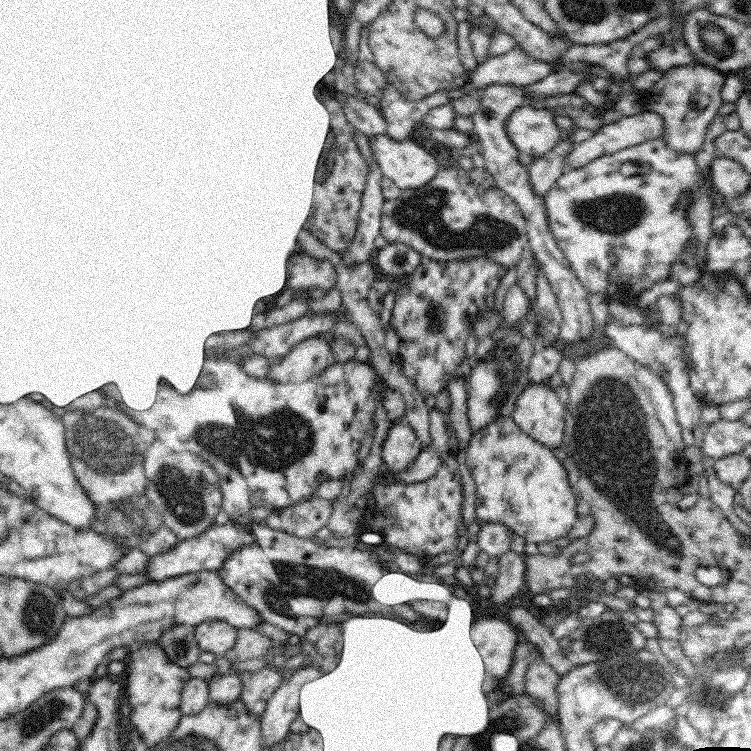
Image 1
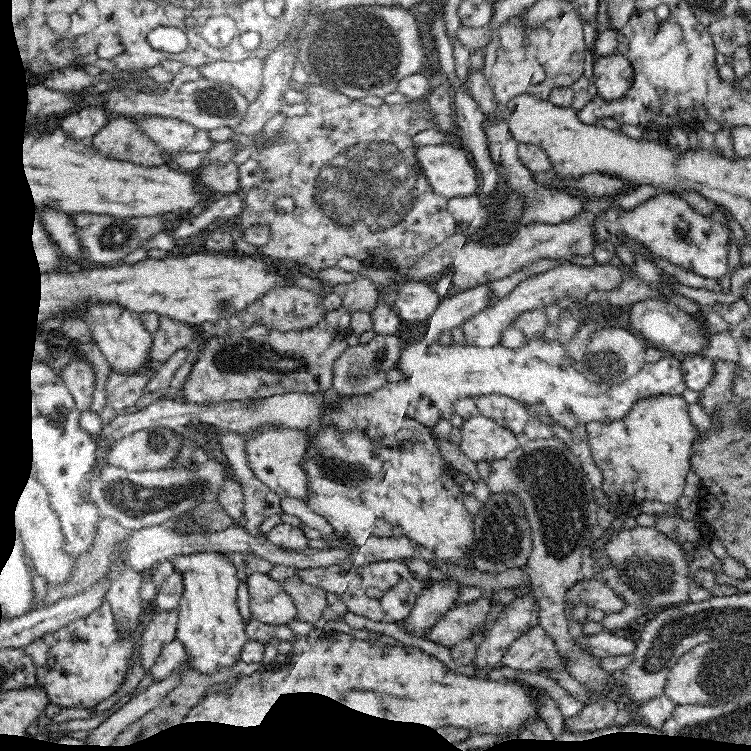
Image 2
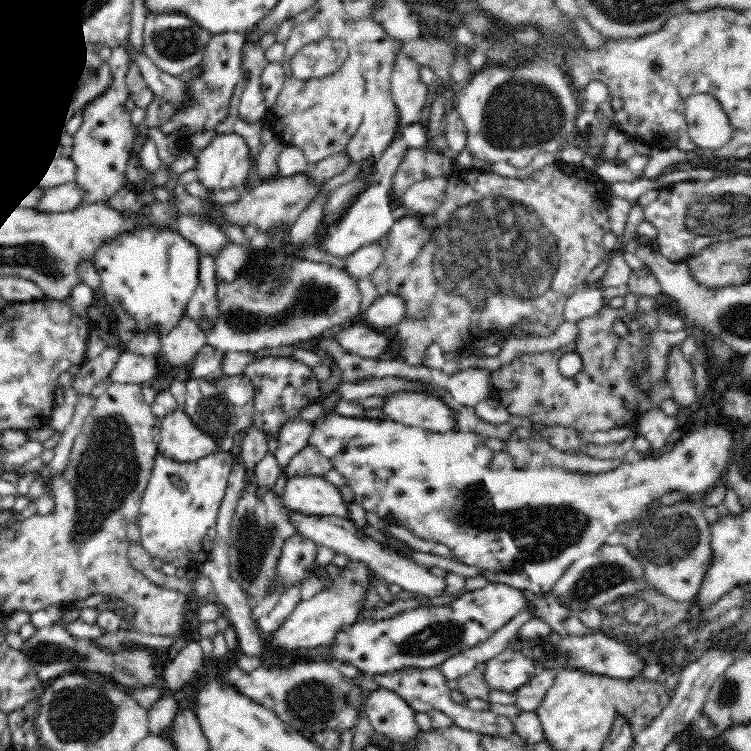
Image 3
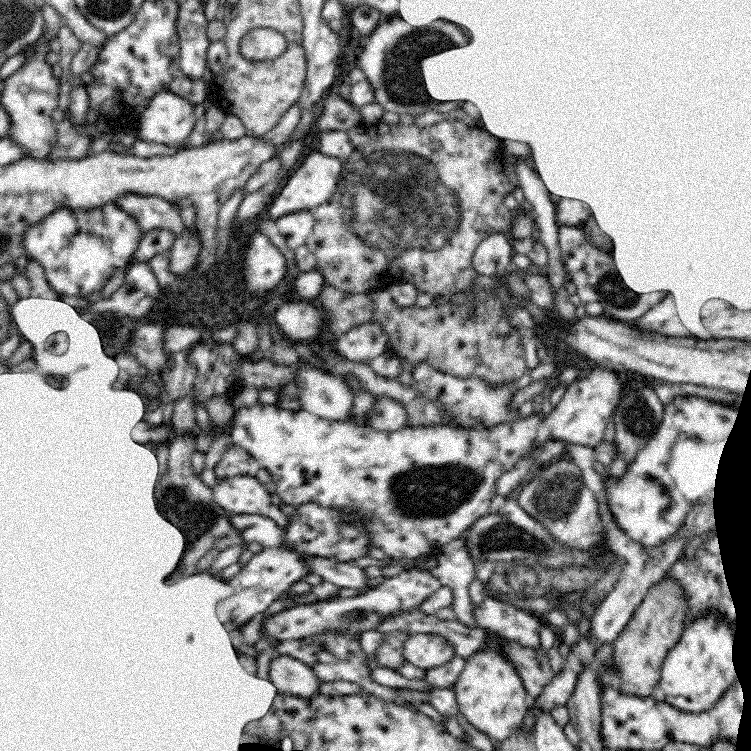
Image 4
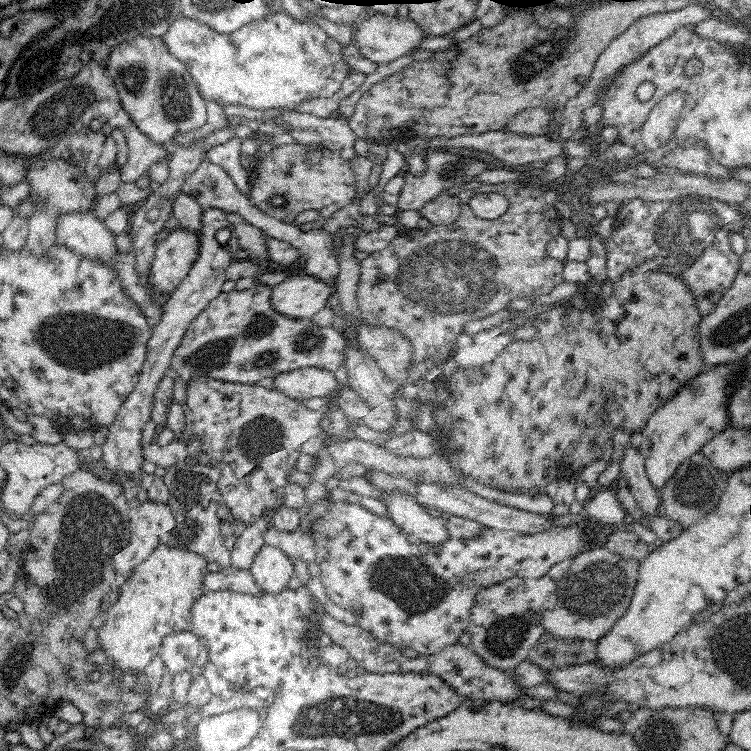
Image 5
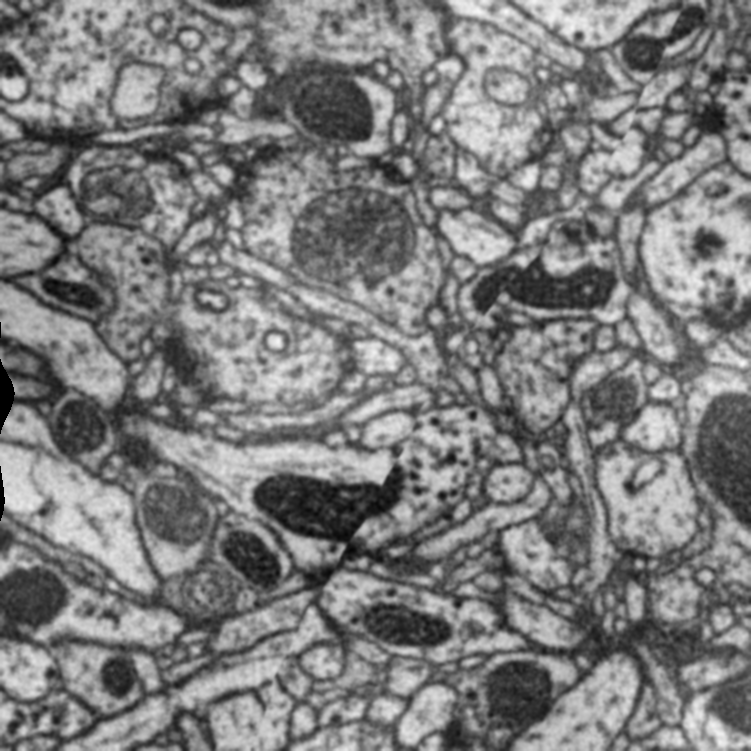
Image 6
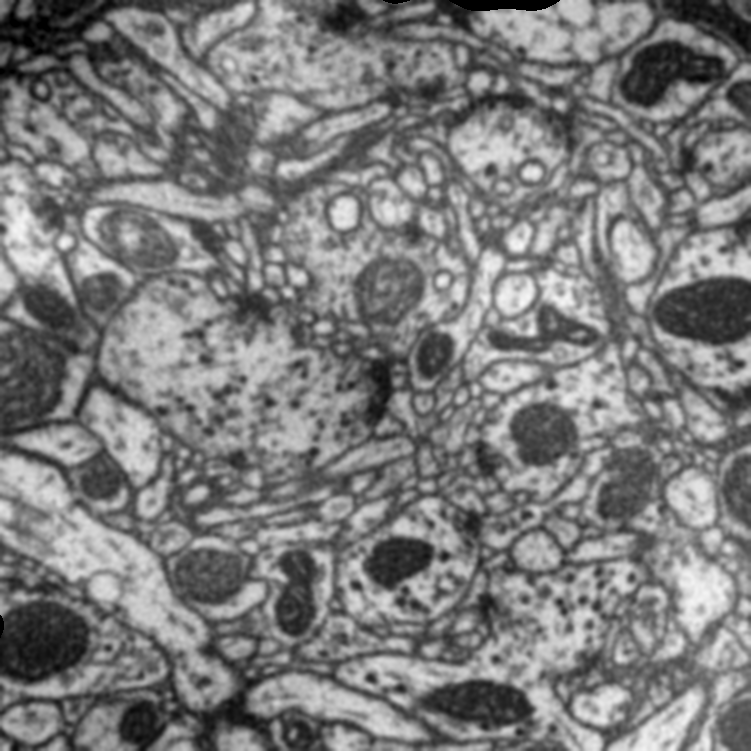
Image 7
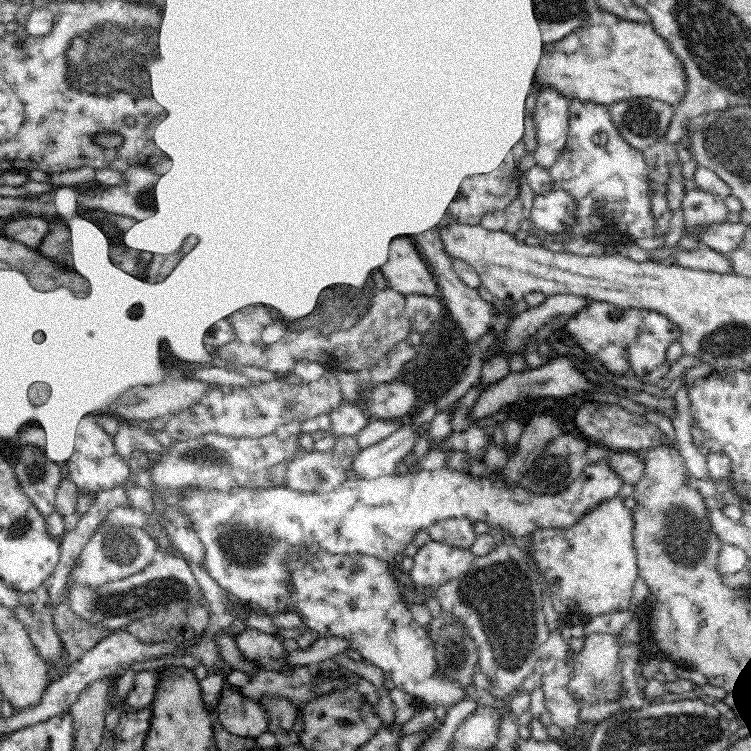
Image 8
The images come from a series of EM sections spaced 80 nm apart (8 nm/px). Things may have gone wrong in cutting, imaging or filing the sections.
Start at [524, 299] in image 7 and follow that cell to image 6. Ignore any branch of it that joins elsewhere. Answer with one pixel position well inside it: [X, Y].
[486, 241]

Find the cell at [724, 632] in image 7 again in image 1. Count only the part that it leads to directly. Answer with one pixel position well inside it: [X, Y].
[619, 458]

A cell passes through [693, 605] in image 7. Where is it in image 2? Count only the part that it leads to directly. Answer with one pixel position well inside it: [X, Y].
[644, 459]

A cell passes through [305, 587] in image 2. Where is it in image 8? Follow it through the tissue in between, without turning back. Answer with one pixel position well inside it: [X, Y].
[282, 716]

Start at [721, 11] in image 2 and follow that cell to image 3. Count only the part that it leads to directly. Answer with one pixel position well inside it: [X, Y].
[173, 42]

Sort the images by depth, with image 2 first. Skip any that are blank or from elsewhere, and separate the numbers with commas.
2, 8, 4, 3, 6, 1, 5, 7

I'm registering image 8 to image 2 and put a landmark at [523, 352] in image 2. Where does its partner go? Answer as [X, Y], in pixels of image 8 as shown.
[476, 470]

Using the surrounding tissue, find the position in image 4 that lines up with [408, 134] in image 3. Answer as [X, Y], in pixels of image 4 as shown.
[319, 89]

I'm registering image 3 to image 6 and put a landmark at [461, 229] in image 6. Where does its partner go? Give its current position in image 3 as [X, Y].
[365, 218]

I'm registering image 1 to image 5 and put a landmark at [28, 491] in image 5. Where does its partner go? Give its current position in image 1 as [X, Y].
[672, 390]

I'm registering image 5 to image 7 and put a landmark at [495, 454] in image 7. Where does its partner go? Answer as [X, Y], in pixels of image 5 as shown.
[287, 469]

